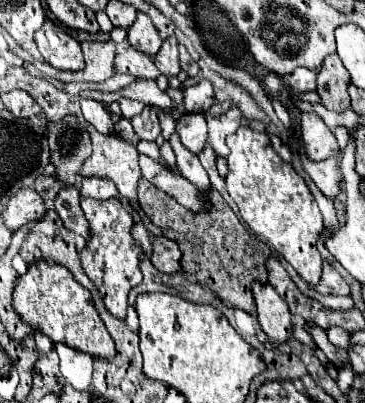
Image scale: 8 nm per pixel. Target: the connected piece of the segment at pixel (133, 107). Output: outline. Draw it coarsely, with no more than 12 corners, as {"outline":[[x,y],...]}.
{"outline":[[121,98],[123,118],[131,120],[143,110],[141,102]]}

